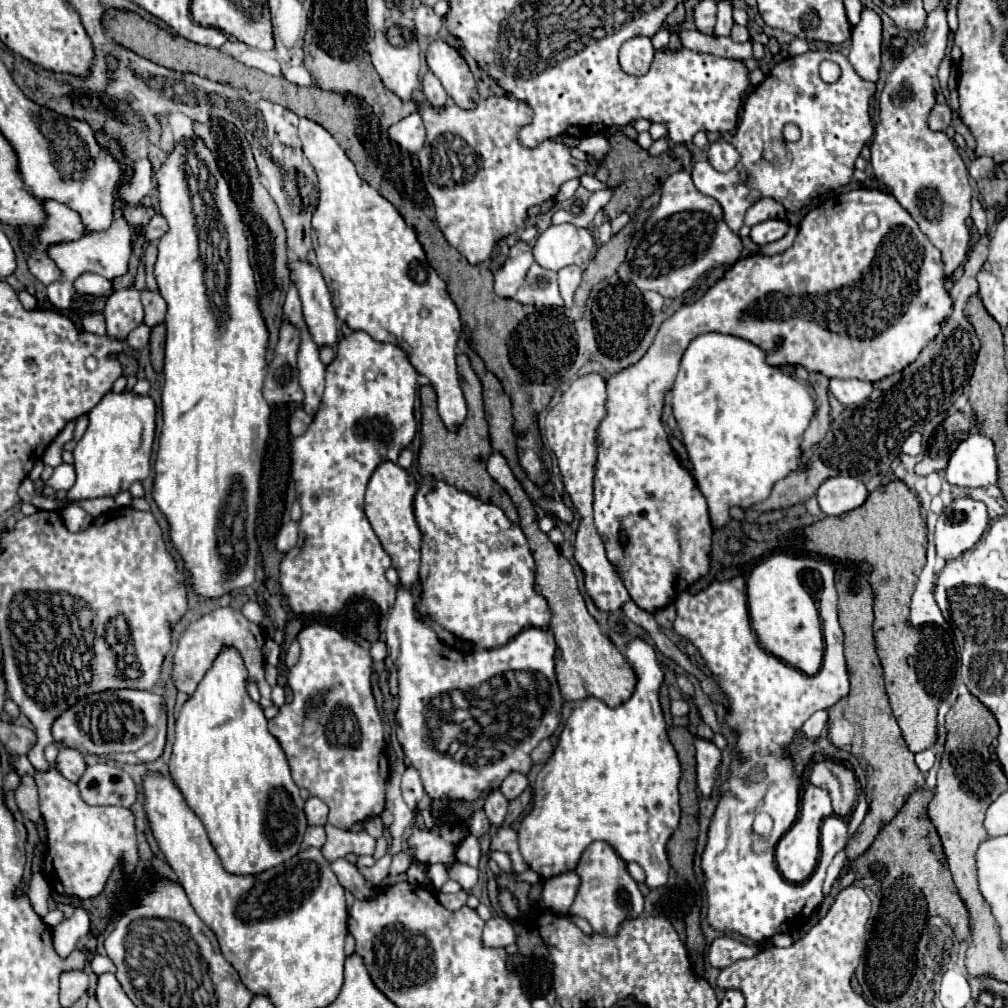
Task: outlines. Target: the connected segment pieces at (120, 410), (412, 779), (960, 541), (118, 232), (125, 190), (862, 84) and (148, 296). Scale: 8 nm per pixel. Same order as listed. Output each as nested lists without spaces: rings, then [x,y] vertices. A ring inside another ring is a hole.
[[[108,391],[100,403],[88,413],[90,425],[84,433],[84,437],[76,443],[74,449],[74,467],[76,467],[76,483],[66,493],[64,501],[80,501],[80,499],[96,499],[96,497],[114,497],[120,491],[126,491],[134,481],[144,481],[150,473],[150,457],[152,457],[152,445],[156,435],[156,403],[150,395],[136,395],[134,391],[122,391],[114,393]]]
[[[406,767],[406,771],[402,773],[402,797],[414,815],[418,815],[418,801],[422,799],[422,795],[424,787],[418,771],[414,767]]]
[[[970,497],[954,499],[938,517],[936,523],[936,553],[942,559],[958,557],[968,551],[988,525],[986,505]]]
[[[116,211],[116,219],[110,229],[84,235],[80,241],[64,241],[64,245],[50,245],[48,255],[62,271],[62,277],[56,283],[48,285],[48,299],[58,309],[70,309],[70,299],[74,295],[72,281],[76,281],[80,275],[84,275],[88,271],[100,271],[102,277],[114,279],[114,277],[126,273],[128,257],[130,257],[130,227],[124,221],[122,211]]]
[[[140,159],[134,163],[134,173],[132,177],[122,183],[120,187],[120,199],[126,201],[126,203],[140,203],[142,197],[146,193],[150,193],[152,189],[152,183],[150,183],[150,177],[152,177],[152,165],[150,165],[150,159]]]
[[[814,49],[784,59],[766,75],[760,89],[754,89],[744,103],[742,119],[732,137],[732,145],[740,151],[738,169],[720,173],[706,161],[698,161],[692,169],[696,189],[714,197],[722,205],[726,225],[738,233],[744,225],[746,209],[762,197],[772,197],[788,211],[798,211],[826,191],[848,185],[854,173],[854,161],[874,133],[868,113],[874,91],[876,83],[860,79],[840,51]],[[824,59],[832,59],[842,67],[838,83],[830,85],[818,79],[818,63]],[[786,123],[796,123],[802,137],[788,143],[786,163],[772,165],[762,159],[762,149],[774,139],[784,139],[782,131]]]
[[[142,291],[142,305],[144,305],[144,323],[154,327],[164,321],[166,315],[166,301],[156,291]]]

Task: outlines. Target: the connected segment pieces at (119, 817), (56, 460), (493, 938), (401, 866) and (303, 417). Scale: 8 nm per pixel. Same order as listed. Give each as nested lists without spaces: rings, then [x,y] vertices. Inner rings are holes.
[[[26,755],[10,759],[18,775],[34,777],[40,795],[40,813],[46,823],[48,841],[42,873],[52,889],[78,899],[92,899],[102,893],[118,863],[124,865],[124,879],[138,865],[138,843],[134,815],[124,807],[92,807],[82,801],[76,783],[64,779],[54,767],[38,771]]]
[[[70,421],[70,423],[64,427],[64,431],[62,431],[62,433],[52,441],[52,445],[46,449],[46,453],[44,453],[44,461],[46,461],[48,465],[60,465],[60,463],[62,463],[64,445],[66,445],[68,441],[72,441],[74,425],[76,425],[76,421]]]
[[[496,915],[490,921],[486,921],[482,941],[486,947],[508,947],[510,943],[516,941],[514,925],[506,917]]]
[[[404,851],[396,853],[396,855],[394,855],[394,859],[392,859],[390,875],[398,875],[398,873],[404,873],[404,871],[408,869],[410,861],[412,861],[412,859],[410,859],[410,855],[408,855],[408,853],[404,853]]]
[[[298,407],[298,409],[291,413],[288,421],[291,436],[297,437],[304,434],[312,420],[313,418],[302,407]]]

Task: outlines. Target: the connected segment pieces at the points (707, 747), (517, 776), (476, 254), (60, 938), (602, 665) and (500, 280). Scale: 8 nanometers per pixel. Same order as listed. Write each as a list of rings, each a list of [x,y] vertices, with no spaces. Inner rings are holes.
[[[696,739],[694,745],[696,745],[696,761],[698,761],[698,767],[696,767],[698,789],[704,799],[710,799],[714,791],[714,783],[720,773],[722,753],[712,741],[706,741],[706,739]]]
[[[510,773],[510,775],[504,779],[502,787],[500,787],[502,795],[504,795],[508,801],[516,799],[516,797],[518,797],[522,791],[526,791],[526,789],[528,789],[528,779],[526,779],[526,775],[522,775],[522,773]]]
[[[488,97],[480,101],[478,107],[472,111],[464,111],[456,105],[444,109],[436,109],[428,105],[420,109],[420,115],[428,133],[426,143],[418,153],[424,187],[434,201],[436,221],[444,237],[472,265],[486,261],[494,245],[502,237],[514,235],[516,231],[524,229],[528,219],[526,211],[530,205],[540,205],[546,199],[556,197],[564,181],[572,177],[580,177],[586,171],[586,163],[574,159],[570,155],[570,147],[556,143],[552,139],[546,139],[532,149],[520,145],[518,131],[524,125],[532,123],[532,107],[526,101],[518,101],[512,97]]]
[[[76,909],[70,919],[64,919],[60,925],[52,929],[54,949],[60,957],[68,957],[76,949],[76,941],[84,937],[90,929],[88,913],[84,909]]]
[[[500,453],[490,455],[488,473],[506,489],[506,493],[514,501],[518,515],[520,515],[520,527],[522,527],[524,535],[528,537],[532,555],[536,559],[536,589],[546,597],[548,607],[552,611],[550,629],[552,629],[552,633],[556,637],[556,645],[558,645],[556,675],[558,675],[558,685],[560,685],[562,697],[566,701],[578,701],[584,697],[598,697],[608,707],[618,707],[620,703],[624,703],[632,697],[632,693],[636,689],[636,681],[638,681],[636,671],[632,669],[632,665],[628,665],[626,657],[614,647],[614,643],[602,633],[598,621],[588,613],[570,561],[558,551],[558,547],[548,539],[548,535],[544,531],[540,531],[530,497],[524,493],[522,485],[512,475],[506,459]]]
[[[516,241],[510,247],[506,263],[494,275],[494,291],[500,297],[514,297],[532,263],[532,247],[526,241]]]

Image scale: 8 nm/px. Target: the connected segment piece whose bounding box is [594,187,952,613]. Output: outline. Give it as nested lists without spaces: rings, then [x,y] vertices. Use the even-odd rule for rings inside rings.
[[[854,189],[848,193],[838,195],[836,199],[826,199],[822,205],[818,205],[816,209],[812,209],[800,223],[796,241],[790,249],[786,249],[784,253],[778,255],[750,255],[744,257],[740,261],[734,263],[734,267],[730,267],[726,271],[726,275],[712,285],[698,301],[690,303],[690,305],[682,305],[670,319],[666,319],[652,343],[652,347],[648,349],[648,353],[632,367],[612,375],[606,383],[608,389],[608,415],[604,417],[604,421],[598,427],[598,461],[596,461],[596,475],[594,475],[594,523],[598,533],[602,535],[604,543],[606,543],[606,551],[608,551],[608,559],[620,569],[624,585],[630,591],[630,597],[636,601],[638,607],[654,613],[660,607],[666,607],[670,603],[674,603],[676,595],[680,593],[680,589],[688,587],[690,583],[694,583],[696,579],[700,579],[702,575],[708,573],[710,569],[710,561],[708,561],[708,553],[710,553],[710,543],[712,543],[712,525],[710,525],[710,517],[708,517],[708,507],[706,507],[706,499],[700,493],[700,489],[696,487],[694,477],[678,463],[676,455],[672,453],[672,447],[668,443],[668,435],[662,427],[660,415],[662,415],[662,407],[664,407],[664,393],[672,389],[674,385],[674,377],[678,373],[678,363],[682,359],[682,353],[686,351],[688,343],[708,331],[718,331],[718,333],[728,333],[728,335],[736,335],[742,339],[752,341],[754,345],[758,345],[760,349],[766,351],[766,361],[768,365],[802,365],[808,371],[818,371],[826,377],[840,377],[840,379],[864,379],[864,381],[880,381],[896,371],[902,371],[904,367],[908,367],[912,361],[916,361],[916,357],[920,355],[920,351],[934,341],[940,335],[940,329],[944,325],[944,321],[950,317],[952,313],[952,299],[948,297],[946,291],[946,277],[944,277],[944,263],[940,257],[940,251],[928,241],[928,237],[924,237],[924,233],[920,233],[920,227],[916,225],[916,221],[912,221],[910,213],[890,195],[890,193],[882,193],[878,189]],[[620,525],[626,531],[628,543],[622,545],[620,543]]]

